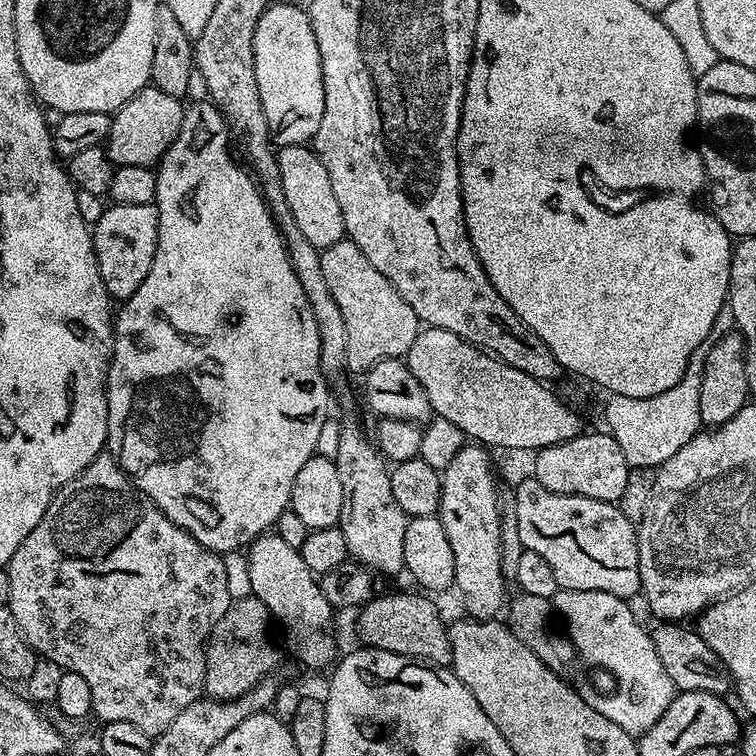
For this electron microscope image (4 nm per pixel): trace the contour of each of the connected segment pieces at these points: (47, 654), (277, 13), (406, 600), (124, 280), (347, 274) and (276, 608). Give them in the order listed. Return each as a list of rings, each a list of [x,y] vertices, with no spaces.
[[[101,454],[94,458],[94,462],[90,462],[90,466],[86,466],[86,470],[82,470],[82,474],[78,474],[73,480],[66,482],[56,491],[56,496],[50,502],[46,514],[42,514],[42,522],[38,522],[38,526],[34,526],[34,530],[30,530],[30,534],[26,534],[26,538],[22,538],[22,546],[18,546],[18,550],[14,550],[14,558],[10,558],[7,566],[8,573],[10,574],[10,602],[7,606],[14,614],[14,622],[18,622],[20,632],[24,636],[24,639],[28,641],[28,644],[35,652],[43,657],[43,659],[58,662],[58,666],[64,669],[65,672],[79,674],[89,684],[92,711],[95,719],[100,719],[100,722],[130,722],[130,726],[138,726],[138,730],[142,730],[150,738],[155,738],[161,736],[168,729],[170,722],[174,722],[174,718],[178,718],[178,714],[182,714],[182,710],[186,710],[186,706],[190,706],[205,695],[206,654],[204,653],[204,649],[208,643],[208,635],[210,634],[210,630],[214,630],[218,618],[222,618],[222,614],[226,614],[226,610],[233,601],[229,593],[229,587],[226,586],[226,571],[223,562],[224,557],[221,553],[211,552],[209,548],[199,544],[190,534],[186,534],[186,530],[182,530],[177,524],[170,522],[170,518],[166,518],[166,514],[162,514],[162,510],[158,510],[158,506],[154,506],[154,502],[147,494],[139,492],[136,489],[136,485],[120,469],[120,464],[113,456],[110,454]]]
[[[272,2],[262,14],[262,18],[258,18],[254,30],[254,78],[258,78],[258,98],[262,98],[262,110],[266,110],[266,122],[272,131],[273,141],[280,146],[308,144],[322,122],[324,83],[318,38],[314,38],[314,26],[303,7]]]
[[[416,592],[374,595],[358,612],[360,617],[356,620],[356,628],[364,639],[361,641],[369,648],[390,650],[399,656],[409,656],[437,666],[451,665],[452,647],[448,637],[448,624],[440,617],[440,612],[432,601],[435,599]]]
[[[109,203],[96,224],[91,225],[92,245],[98,262],[98,274],[102,274],[102,282],[106,286],[109,297],[113,301],[123,302],[142,286],[146,274],[150,274],[150,266],[154,262],[154,250],[158,246],[158,214],[155,203],[146,206],[122,206]]]
[[[347,238],[334,242],[334,246],[323,249],[320,253],[322,278],[342,310],[342,322],[346,322],[346,362],[351,371],[367,373],[379,360],[398,360],[407,357],[414,338],[422,330],[420,320],[406,306],[406,298],[390,286],[378,270],[374,270],[370,258],[354,246]]]
[[[265,534],[248,545],[246,555],[252,595],[267,606],[269,617],[284,627],[284,636],[293,654],[308,668],[327,669],[338,656],[336,640],[332,637],[334,607],[322,594],[319,579],[310,570],[310,566],[302,562],[300,549],[282,542],[278,535]]]

